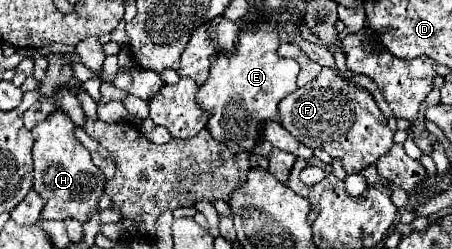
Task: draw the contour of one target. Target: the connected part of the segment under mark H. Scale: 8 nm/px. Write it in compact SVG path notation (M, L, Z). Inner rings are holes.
M57 110L51 118L39 122L31 132L35 136L33 144L33 162L35 162L35 178L33 190L45 198L45 206L41 210L41 220L67 220L75 218L79 222L87 222L99 208L97 202L105 188L105 176L101 168L91 162L87 148L75 138L73 122L63 112Z

